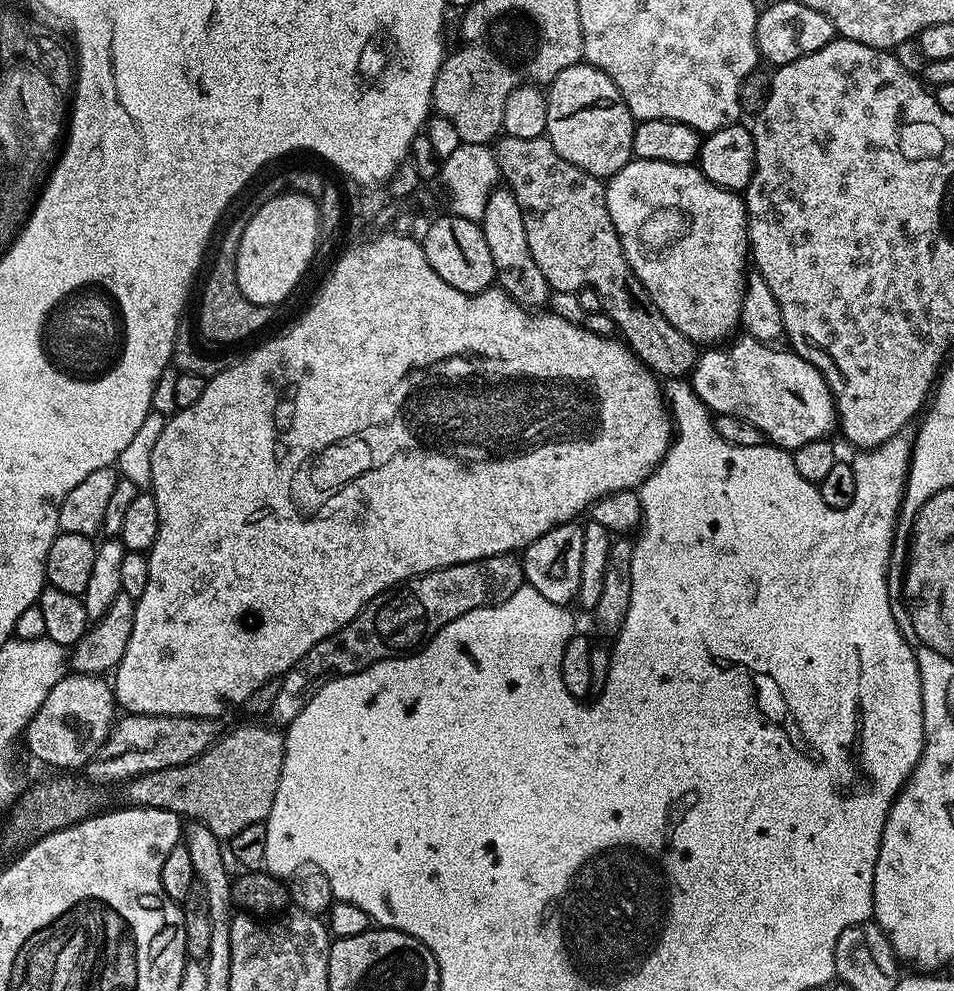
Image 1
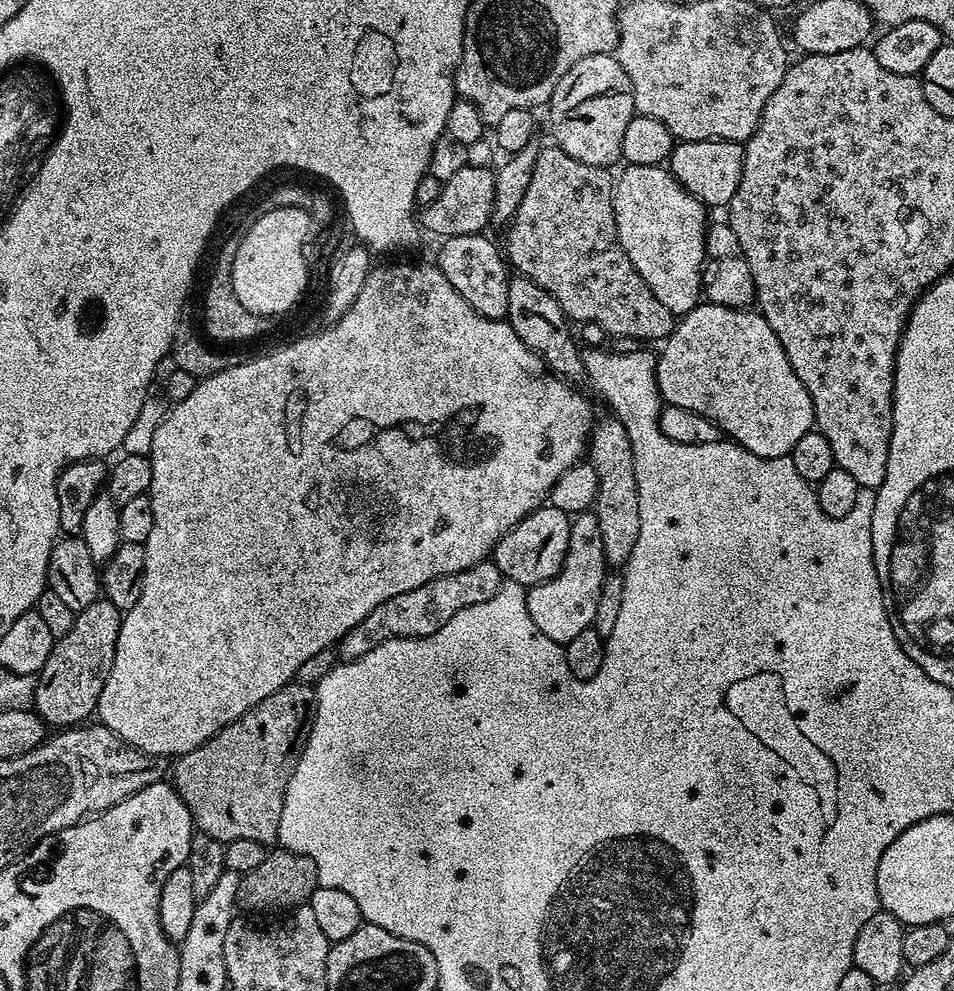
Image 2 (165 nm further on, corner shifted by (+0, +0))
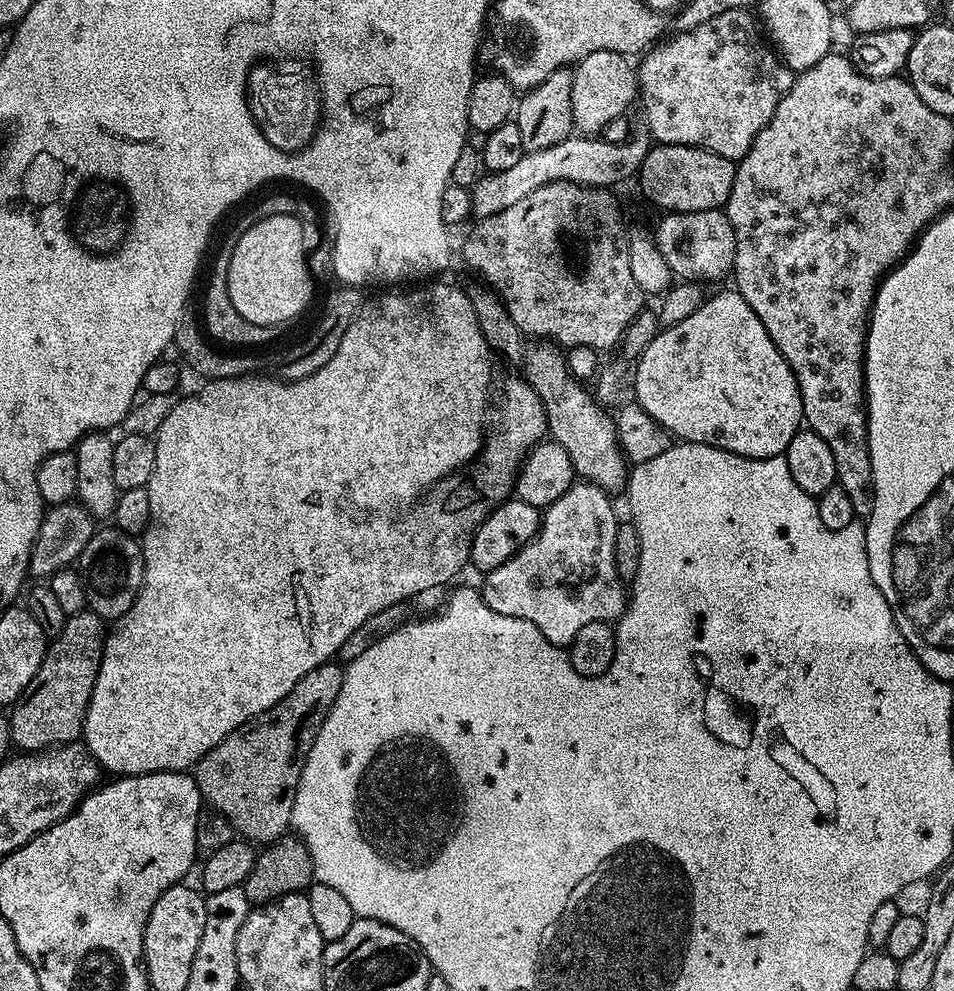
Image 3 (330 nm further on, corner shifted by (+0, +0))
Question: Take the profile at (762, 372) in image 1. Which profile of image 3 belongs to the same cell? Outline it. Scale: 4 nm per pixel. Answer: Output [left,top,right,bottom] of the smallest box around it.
[634,290,804,460]

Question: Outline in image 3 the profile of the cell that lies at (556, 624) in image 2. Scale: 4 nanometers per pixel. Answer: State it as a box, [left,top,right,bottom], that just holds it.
[482,482,626,646]

